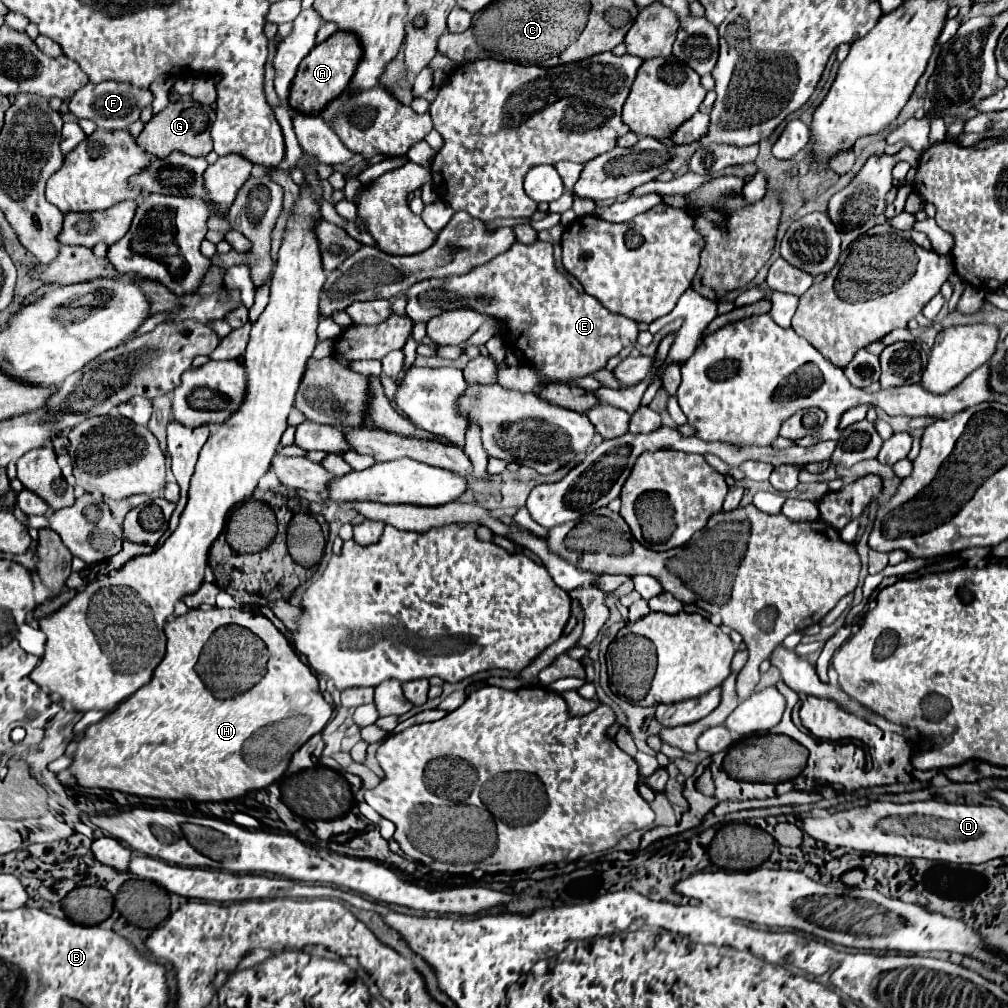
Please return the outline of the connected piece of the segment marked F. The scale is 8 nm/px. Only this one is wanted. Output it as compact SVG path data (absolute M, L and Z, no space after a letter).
M88 82L82 86L72 98L70 98L70 112L76 118L88 118L92 120L98 128L104 130L124 130L132 122L136 122L146 106L150 106L154 100L150 90L140 90L138 86L126 84L126 82L100 82L92 84Z

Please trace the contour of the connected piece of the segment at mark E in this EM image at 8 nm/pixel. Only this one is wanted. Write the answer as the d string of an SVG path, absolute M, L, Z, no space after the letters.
M536 240L532 244L520 244L516 242L510 250L504 254L492 258L492 262L486 262L484 266L476 266L476 270L470 270L464 276L450 278L428 278L424 282L418 282L410 288L406 314L414 322L428 322L430 318L454 310L454 308L470 308L480 314L488 314L500 322L506 324L506 346L512 350L518 350L524 358L524 364L530 364L530 368L542 378L542 384L552 382L564 382L570 384L570 380L584 378L588 374L594 374L606 366L606 362L616 356L624 346L636 344L638 338L638 324L628 320L626 316L612 314L606 310L596 298L578 292L566 274L562 274L552 258L552 244Z

